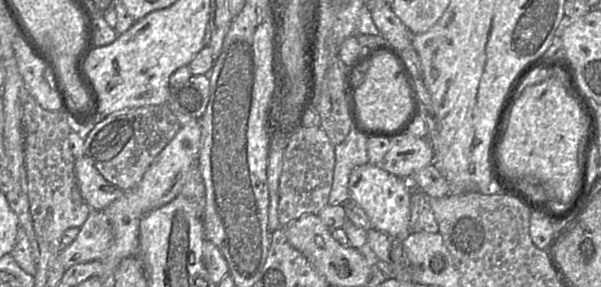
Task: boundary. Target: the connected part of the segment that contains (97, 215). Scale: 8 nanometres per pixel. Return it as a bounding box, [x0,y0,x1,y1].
[58,210,113,270]

